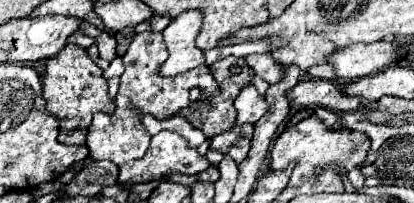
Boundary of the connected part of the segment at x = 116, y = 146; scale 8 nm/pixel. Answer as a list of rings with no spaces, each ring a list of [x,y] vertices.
[[[143,32],[137,34],[127,50],[127,54],[123,56],[125,62],[125,72],[121,76],[121,86],[119,86],[119,94],[117,94],[117,108],[113,114],[95,114],[93,122],[89,126],[89,134],[87,134],[87,148],[89,154],[95,160],[111,160],[117,166],[129,162],[129,160],[137,160],[143,158],[147,146],[149,146],[149,132],[145,130],[145,126],[141,124],[141,113],[151,114],[157,120],[169,119],[181,108],[189,106],[189,96],[191,88],[201,88],[201,96],[199,100],[217,94],[217,82],[211,76],[207,66],[201,68],[193,68],[185,74],[173,76],[173,78],[163,78],[159,76],[159,66],[161,62],[167,58],[167,48],[163,44],[161,32]]]

